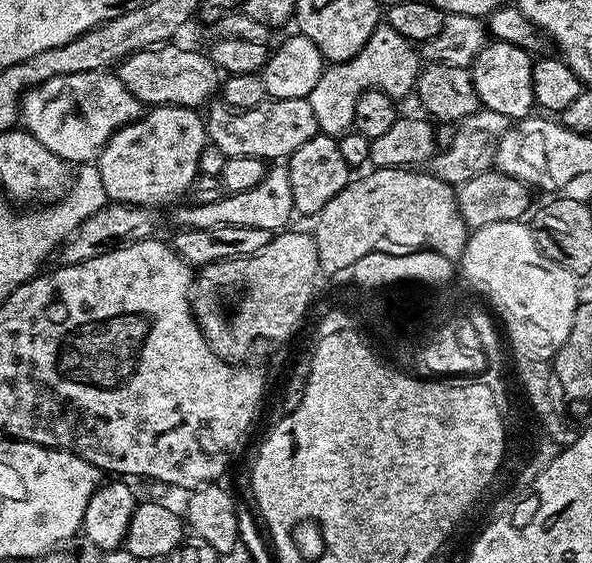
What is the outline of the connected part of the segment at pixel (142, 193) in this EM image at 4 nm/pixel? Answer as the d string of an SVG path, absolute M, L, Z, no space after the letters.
M157 105L149 108L137 121L119 129L100 152L98 168L102 175L102 187L106 187L109 202L149 207L174 204L180 196L184 197L189 192L195 182L200 172L198 159L207 144L208 127L205 118L197 110L177 105Z

